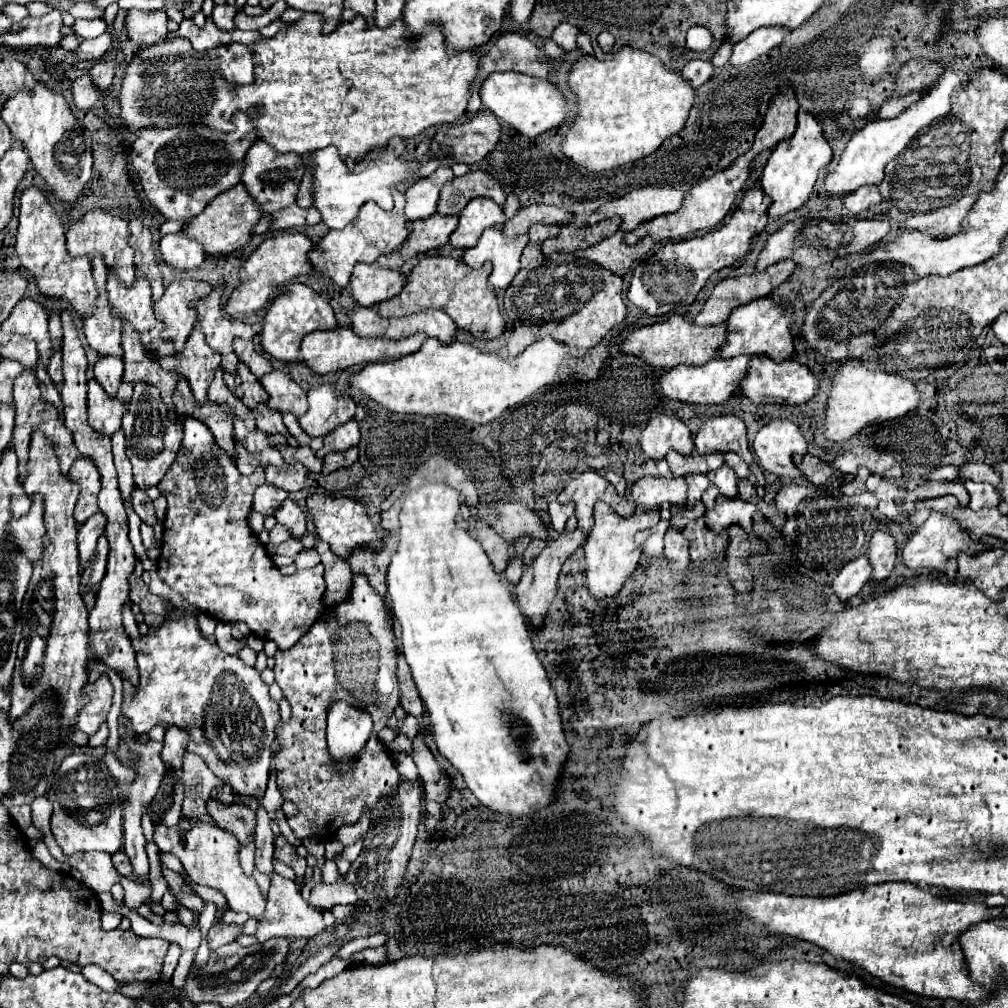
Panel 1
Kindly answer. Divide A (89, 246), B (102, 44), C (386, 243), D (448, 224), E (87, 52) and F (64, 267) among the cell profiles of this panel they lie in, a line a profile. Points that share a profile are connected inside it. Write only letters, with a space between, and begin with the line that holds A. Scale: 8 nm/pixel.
A
B E
C
D
F

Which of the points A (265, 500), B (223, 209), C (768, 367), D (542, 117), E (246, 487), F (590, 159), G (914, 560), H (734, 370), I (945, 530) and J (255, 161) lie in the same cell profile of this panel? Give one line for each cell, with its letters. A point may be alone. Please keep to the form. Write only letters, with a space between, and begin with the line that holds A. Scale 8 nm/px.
A
B
C
D
E
F
G I
H
J

